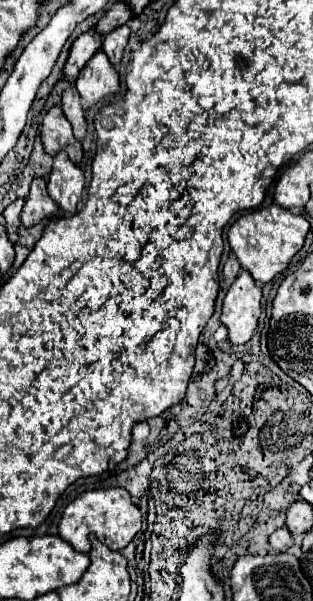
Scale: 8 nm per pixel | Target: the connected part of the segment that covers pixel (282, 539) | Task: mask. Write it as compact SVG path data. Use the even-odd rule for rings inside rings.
M281 527L269 537L269 543L275 551L289 551L289 547L293 547L293 537L289 535L287 527Z

